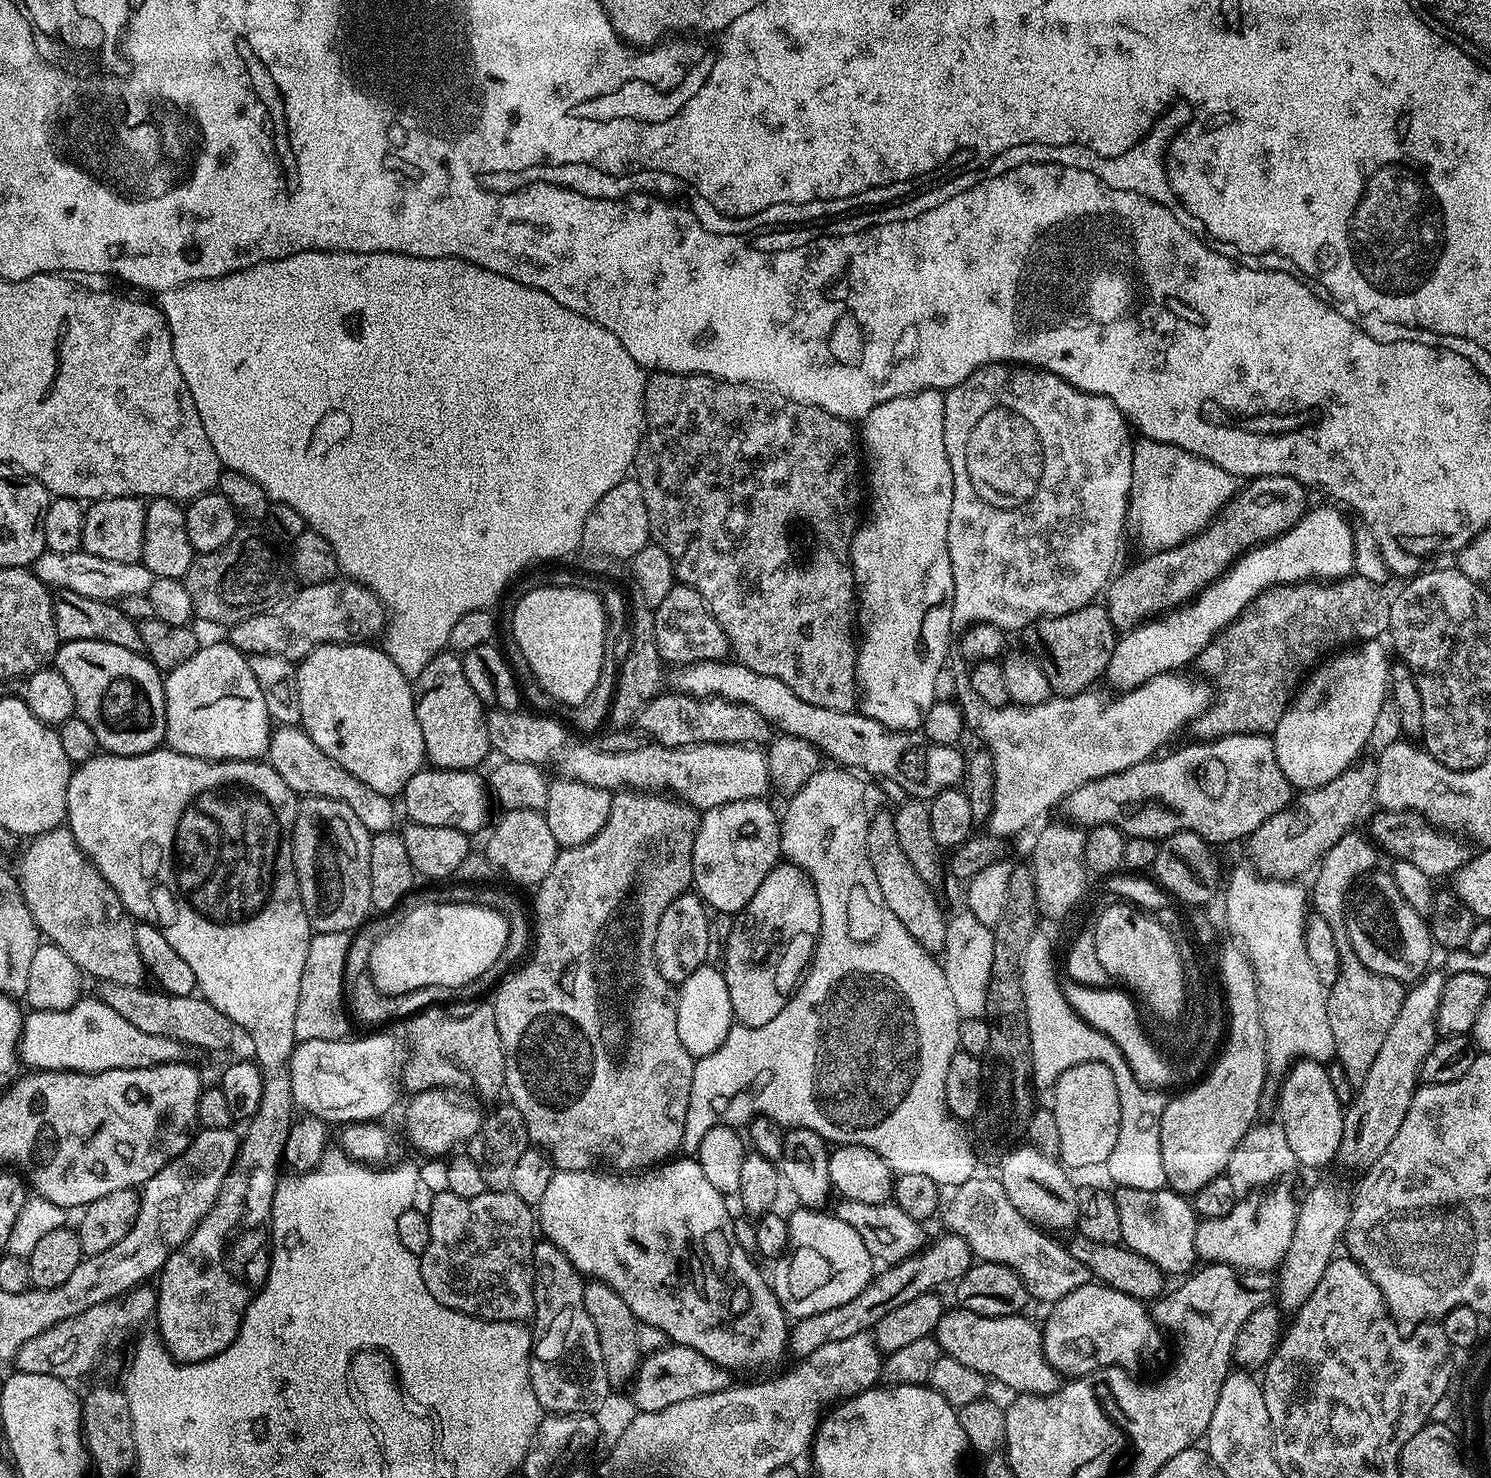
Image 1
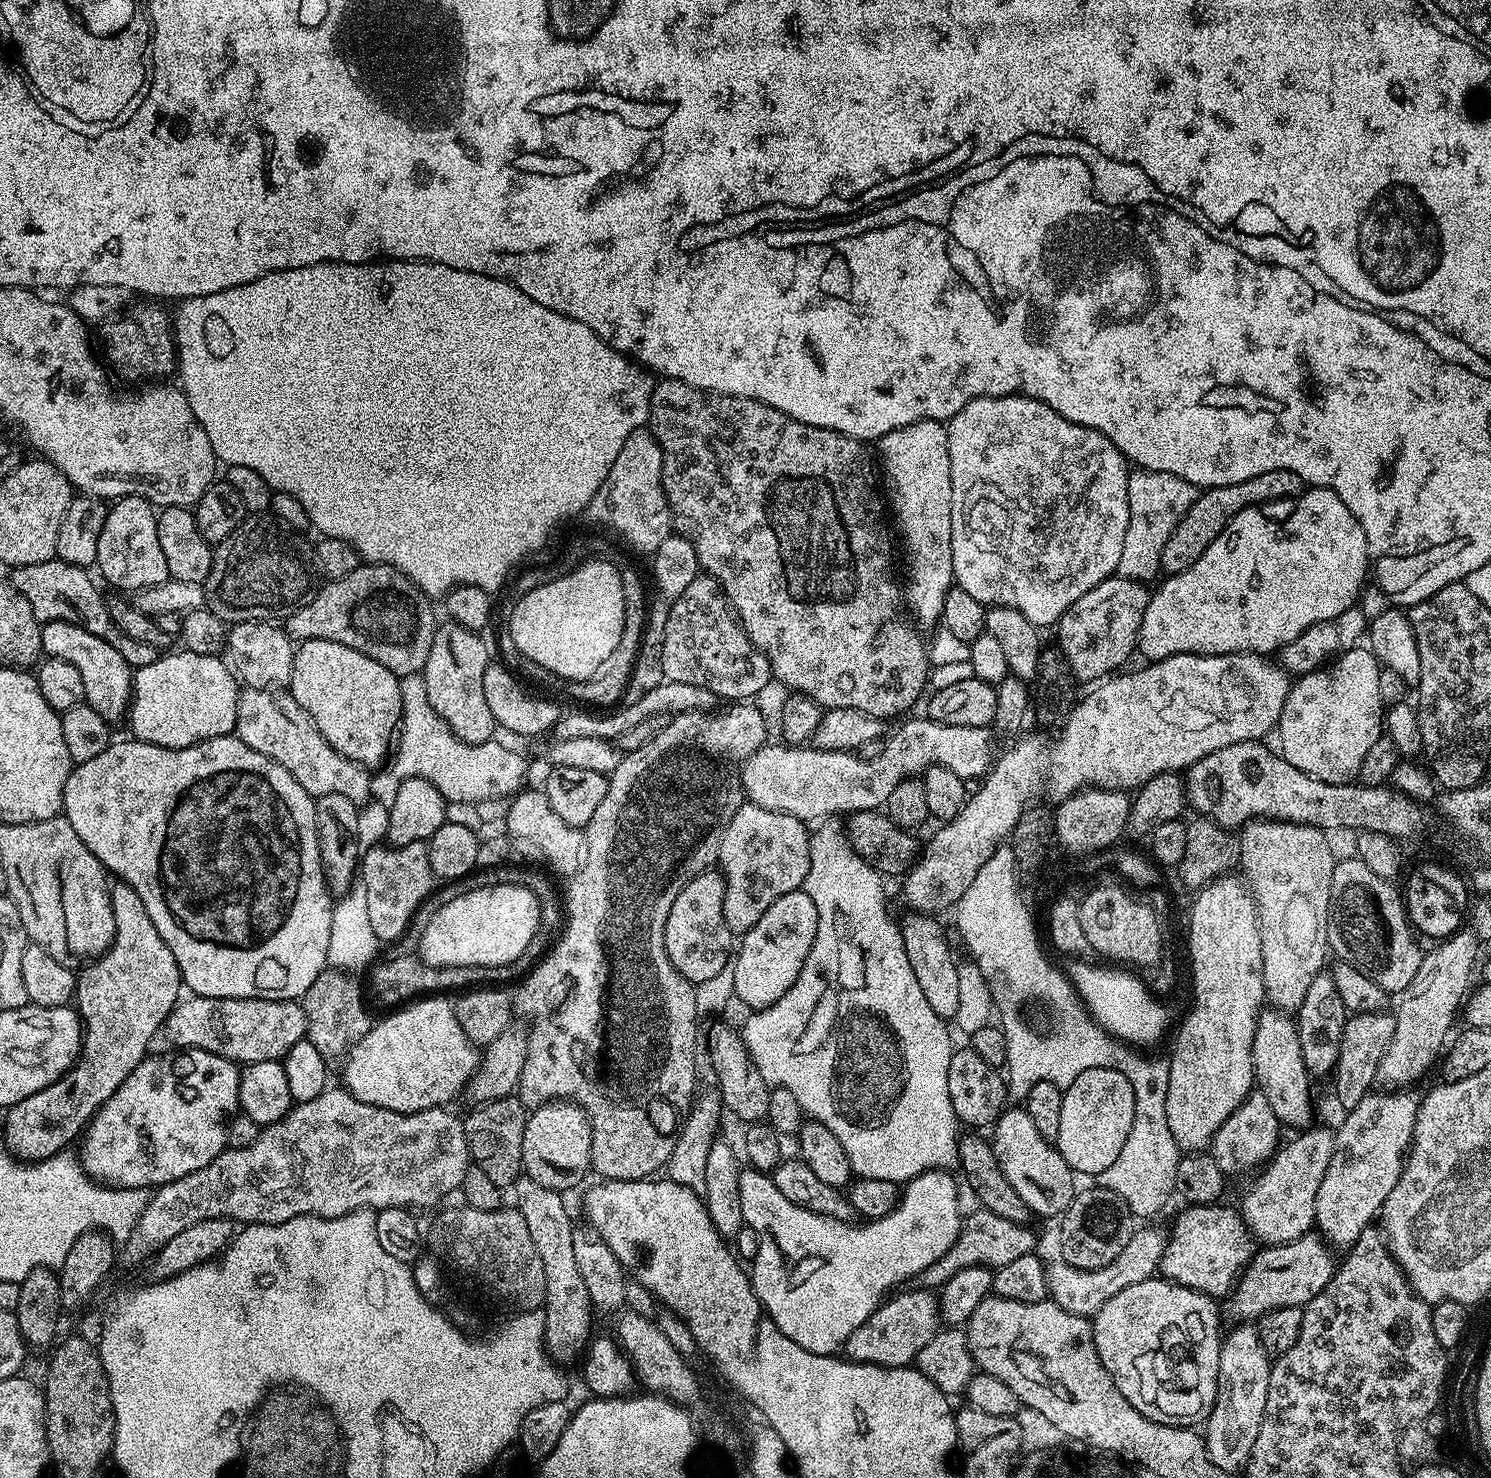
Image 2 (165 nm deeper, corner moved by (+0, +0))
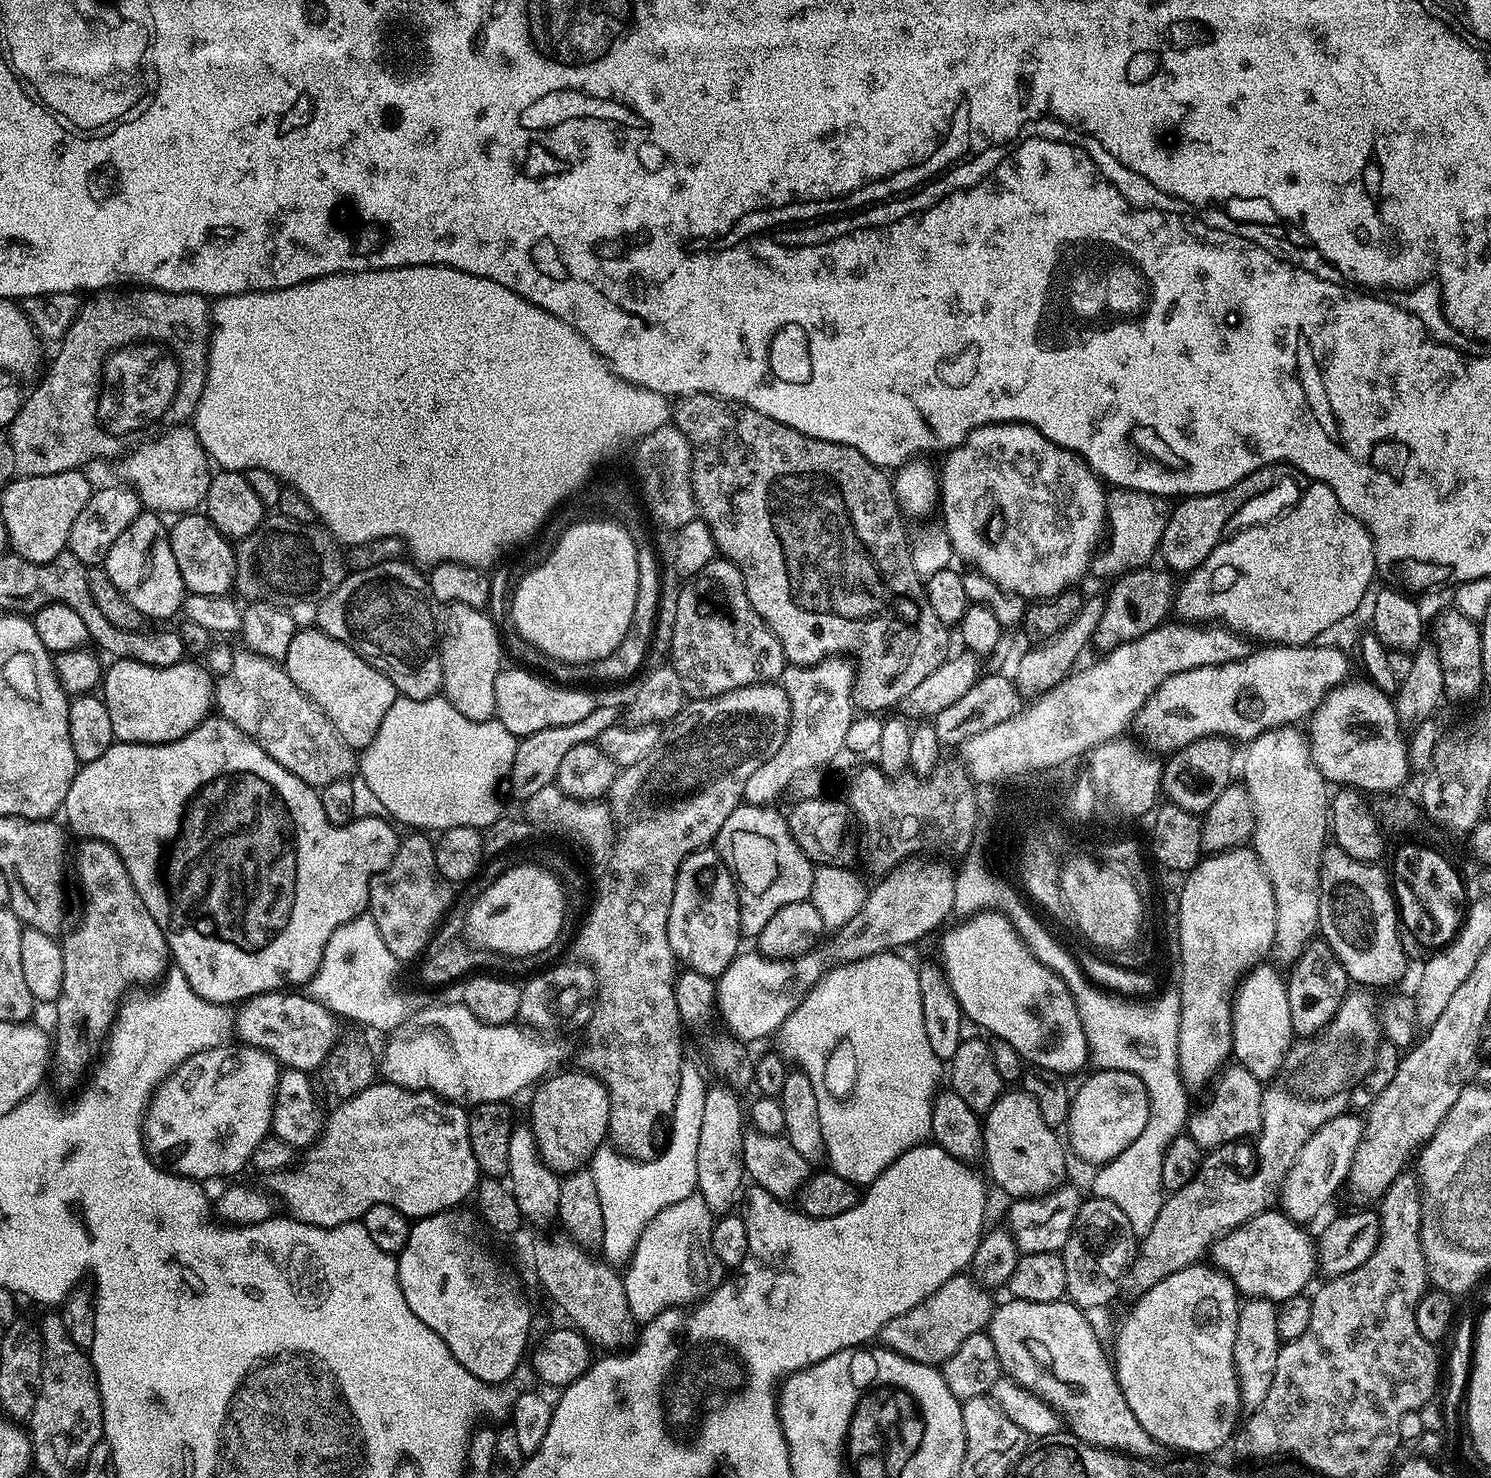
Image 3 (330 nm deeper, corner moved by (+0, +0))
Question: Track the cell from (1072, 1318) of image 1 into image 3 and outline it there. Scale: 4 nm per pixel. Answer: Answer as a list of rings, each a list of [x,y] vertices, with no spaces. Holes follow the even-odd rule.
[[[1197,1262],[1178,1270],[1178,1274],[1170,1274],[1170,1278],[1162,1278],[1158,1286],[1145,1288],[1139,1293],[1136,1305],[1128,1312],[1120,1333],[1116,1336],[1116,1358],[1114,1354],[1114,1371],[1116,1380],[1120,1384],[1122,1394],[1126,1398],[1126,1406],[1138,1418],[1138,1426],[1146,1430],[1150,1439],[1156,1441],[1157,1445],[1173,1448],[1176,1452],[1216,1452],[1220,1447],[1231,1441],[1242,1416],[1242,1405],[1240,1403],[1240,1382],[1236,1377],[1236,1366],[1234,1364],[1234,1334],[1238,1334],[1238,1314],[1242,1297],[1236,1291],[1234,1282],[1226,1273],[1208,1262]]]

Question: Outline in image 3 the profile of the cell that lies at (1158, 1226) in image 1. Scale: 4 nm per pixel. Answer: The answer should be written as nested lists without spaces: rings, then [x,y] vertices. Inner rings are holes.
[[[1269,1210],[1217,1240],[1210,1249],[1210,1260],[1232,1279],[1241,1297],[1273,1302],[1294,1298],[1305,1291],[1312,1275],[1318,1272],[1317,1245],[1304,1231],[1283,1211]]]

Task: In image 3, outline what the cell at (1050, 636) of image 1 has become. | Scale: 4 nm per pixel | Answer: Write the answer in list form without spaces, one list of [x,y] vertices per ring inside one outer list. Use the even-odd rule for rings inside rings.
[[[1152,567],[1134,568],[1119,577],[1120,581],[1106,596],[1102,622],[1098,622],[1098,630],[1094,637],[1095,647],[1104,648],[1103,650],[1117,648],[1120,644],[1142,638],[1142,634],[1160,627],[1169,619],[1176,603],[1178,584],[1177,581],[1172,581],[1174,576],[1171,571],[1163,567]]]

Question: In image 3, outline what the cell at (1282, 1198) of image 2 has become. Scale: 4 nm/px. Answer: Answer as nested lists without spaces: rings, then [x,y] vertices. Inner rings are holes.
[[[1345,1114],[1338,1118],[1330,1118],[1330,1122],[1326,1122],[1326,1126],[1319,1128],[1311,1138],[1306,1142],[1306,1146],[1302,1146],[1302,1150],[1298,1154],[1298,1158],[1294,1162],[1294,1166],[1290,1166],[1290,1170],[1284,1179],[1284,1185],[1280,1188],[1278,1197],[1279,1207],[1284,1215],[1295,1220],[1297,1224],[1307,1225],[1307,1220],[1312,1220],[1328,1203],[1332,1200],[1332,1195],[1339,1190],[1343,1184],[1352,1175],[1352,1163],[1354,1162],[1354,1154],[1358,1150],[1358,1146],[1364,1138],[1365,1121],[1360,1120],[1353,1114]]]

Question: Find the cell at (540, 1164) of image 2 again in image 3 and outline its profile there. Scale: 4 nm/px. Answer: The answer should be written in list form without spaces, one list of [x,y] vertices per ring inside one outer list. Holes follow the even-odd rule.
[[[559,1072],[549,1075],[531,1093],[530,1124],[544,1161],[552,1167],[553,1172],[567,1174],[585,1167],[605,1143],[610,1122],[610,1098],[604,1083],[591,1072]]]

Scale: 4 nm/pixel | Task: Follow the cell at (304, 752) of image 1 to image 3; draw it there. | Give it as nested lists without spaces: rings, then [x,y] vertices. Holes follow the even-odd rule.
[[[247,650],[233,651],[234,666],[229,680],[220,678],[214,684],[214,708],[242,734],[249,736],[278,766],[290,770],[314,789],[330,782],[347,780],[358,768],[358,756],[338,734],[330,718],[284,673],[277,661],[267,660]]]

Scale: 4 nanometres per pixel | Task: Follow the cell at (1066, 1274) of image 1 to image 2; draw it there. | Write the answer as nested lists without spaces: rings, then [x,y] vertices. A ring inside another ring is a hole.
[[[1140,1226],[1130,1242],[1126,1242],[1126,1250],[1122,1250],[1122,1254],[1118,1254],[1110,1266],[1102,1266],[1098,1270],[1082,1270],[1063,1262],[1049,1263],[1049,1297],[1055,1304],[1062,1306],[1062,1310],[1091,1318],[1103,1304],[1110,1302],[1110,1298],[1126,1290],[1126,1286],[1138,1286],[1138,1282],[1146,1282],[1157,1275],[1165,1243],[1165,1233],[1160,1233],[1156,1228]]]

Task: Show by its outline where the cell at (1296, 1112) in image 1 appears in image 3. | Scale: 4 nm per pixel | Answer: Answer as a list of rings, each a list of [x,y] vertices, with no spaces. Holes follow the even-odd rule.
[[[1268,962],[1253,968],[1239,981],[1231,1001],[1232,1056],[1254,1078],[1271,1081],[1280,1073],[1288,1048],[1294,1042],[1290,1022],[1290,998],[1283,975],[1279,976]]]

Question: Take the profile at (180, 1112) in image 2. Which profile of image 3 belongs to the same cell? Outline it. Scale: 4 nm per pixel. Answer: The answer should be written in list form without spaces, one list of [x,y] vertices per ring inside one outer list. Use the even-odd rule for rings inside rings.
[[[229,1042],[221,1044],[219,1048],[207,1048],[198,1054],[194,1054],[182,1063],[167,1077],[167,1079],[157,1089],[153,1097],[152,1104],[149,1105],[148,1112],[144,1116],[144,1136],[146,1139],[146,1151],[153,1160],[161,1165],[167,1166],[178,1176],[186,1176],[189,1180],[205,1182],[212,1180],[215,1176],[232,1176],[235,1172],[240,1172],[245,1167],[249,1167],[254,1150],[258,1142],[262,1142],[272,1131],[272,1111],[274,1110],[274,1100],[276,1098],[276,1084],[280,1081],[281,1065],[268,1052],[263,1052],[260,1048],[252,1048],[243,1042]]]

